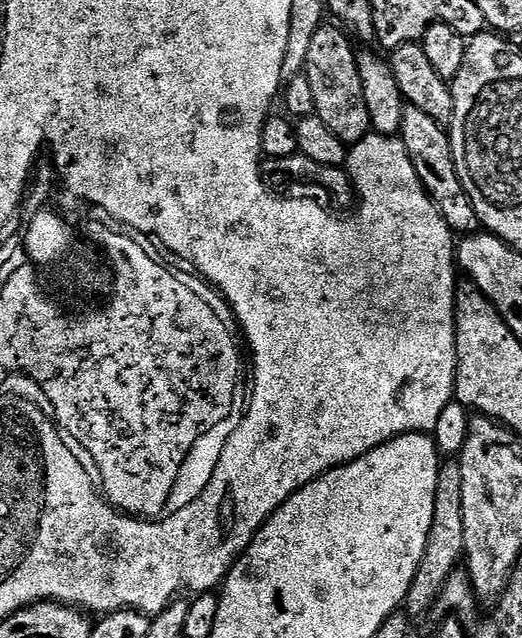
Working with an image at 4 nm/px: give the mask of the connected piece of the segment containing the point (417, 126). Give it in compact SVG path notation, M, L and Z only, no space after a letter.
M407 105L401 115L401 127L398 136L405 143L405 151L409 151L409 159L413 163L413 171L417 171L417 179L421 179L423 190L429 196L431 201L439 209L439 213L445 219L445 223L455 235L470 235L480 228L479 216L473 207L473 203L469 199L469 195L465 191L465 187L461 187L461 179L457 175L457 167L453 159L453 151L451 150L451 134L444 126L437 123L437 119L429 119L429 115L425 115L425 111L417 111L417 107Z

